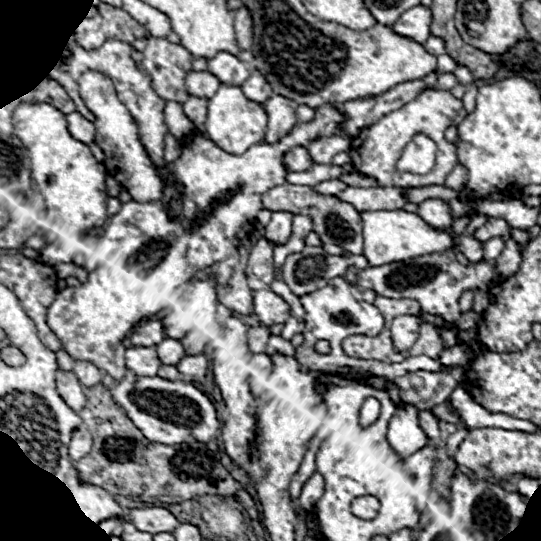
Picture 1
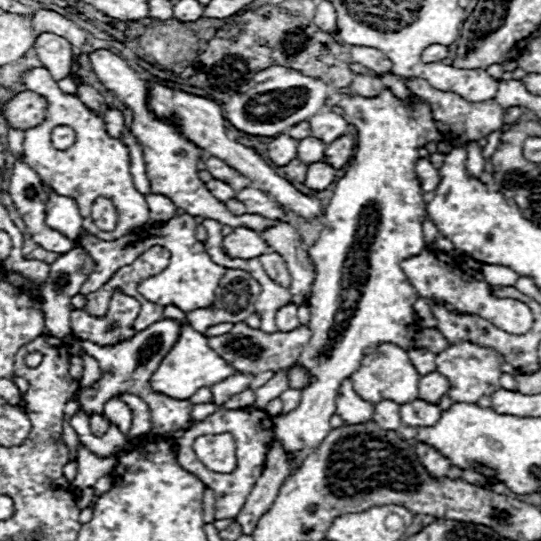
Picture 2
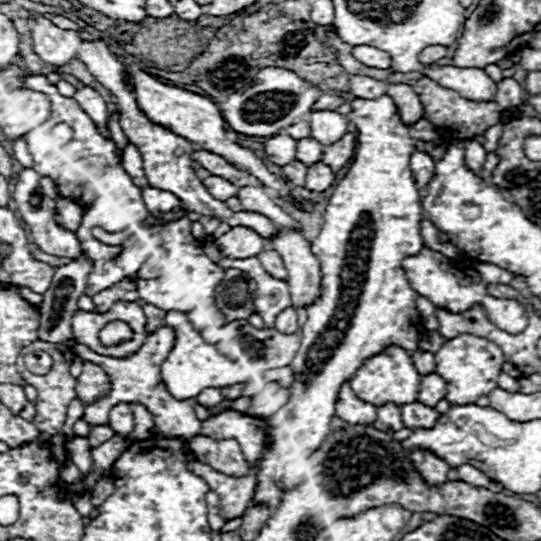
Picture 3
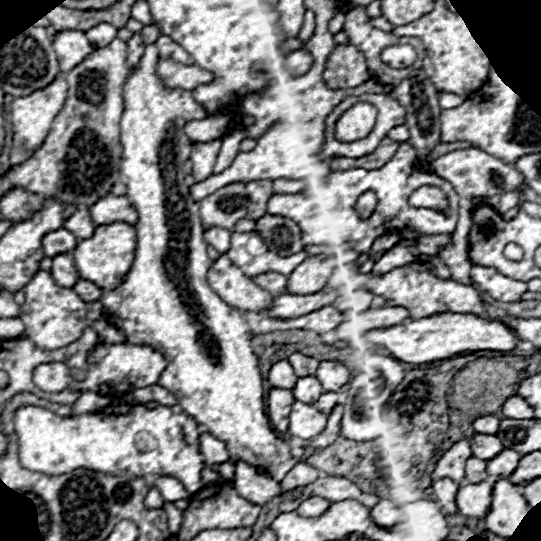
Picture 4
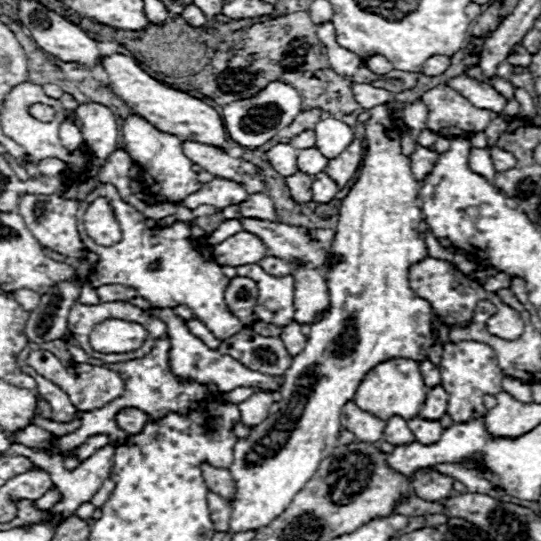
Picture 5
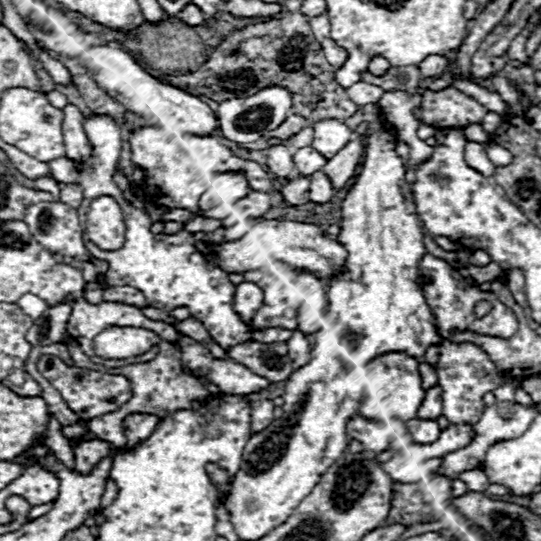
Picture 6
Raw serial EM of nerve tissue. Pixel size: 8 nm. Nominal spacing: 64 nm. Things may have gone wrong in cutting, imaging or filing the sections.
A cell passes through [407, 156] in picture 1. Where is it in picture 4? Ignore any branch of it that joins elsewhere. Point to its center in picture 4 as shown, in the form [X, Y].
[165, 302]

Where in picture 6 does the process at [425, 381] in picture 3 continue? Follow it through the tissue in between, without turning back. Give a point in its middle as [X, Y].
[431, 409]

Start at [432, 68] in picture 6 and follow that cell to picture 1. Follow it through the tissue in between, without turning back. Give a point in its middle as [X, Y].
[14, 356]

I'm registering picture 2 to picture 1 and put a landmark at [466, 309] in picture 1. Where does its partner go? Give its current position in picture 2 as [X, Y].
[85, 355]

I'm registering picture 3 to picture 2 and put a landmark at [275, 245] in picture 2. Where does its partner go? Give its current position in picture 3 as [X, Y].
[273, 242]

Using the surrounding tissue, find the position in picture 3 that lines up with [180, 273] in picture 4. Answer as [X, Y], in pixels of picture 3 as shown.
[341, 324]

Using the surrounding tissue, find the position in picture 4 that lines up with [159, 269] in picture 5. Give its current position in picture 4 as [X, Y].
[359, 201]

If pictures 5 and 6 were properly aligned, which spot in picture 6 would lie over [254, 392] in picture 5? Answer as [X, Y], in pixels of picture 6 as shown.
[258, 396]

